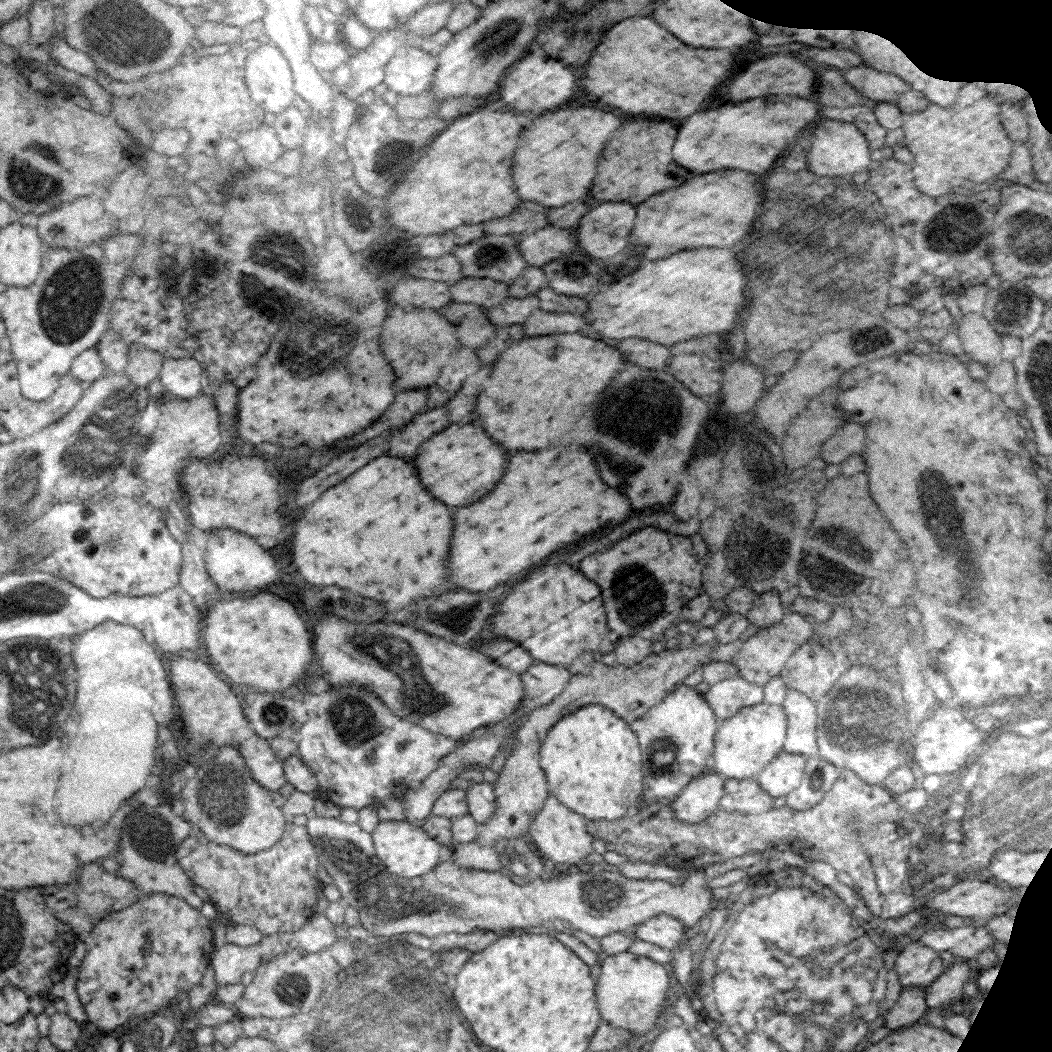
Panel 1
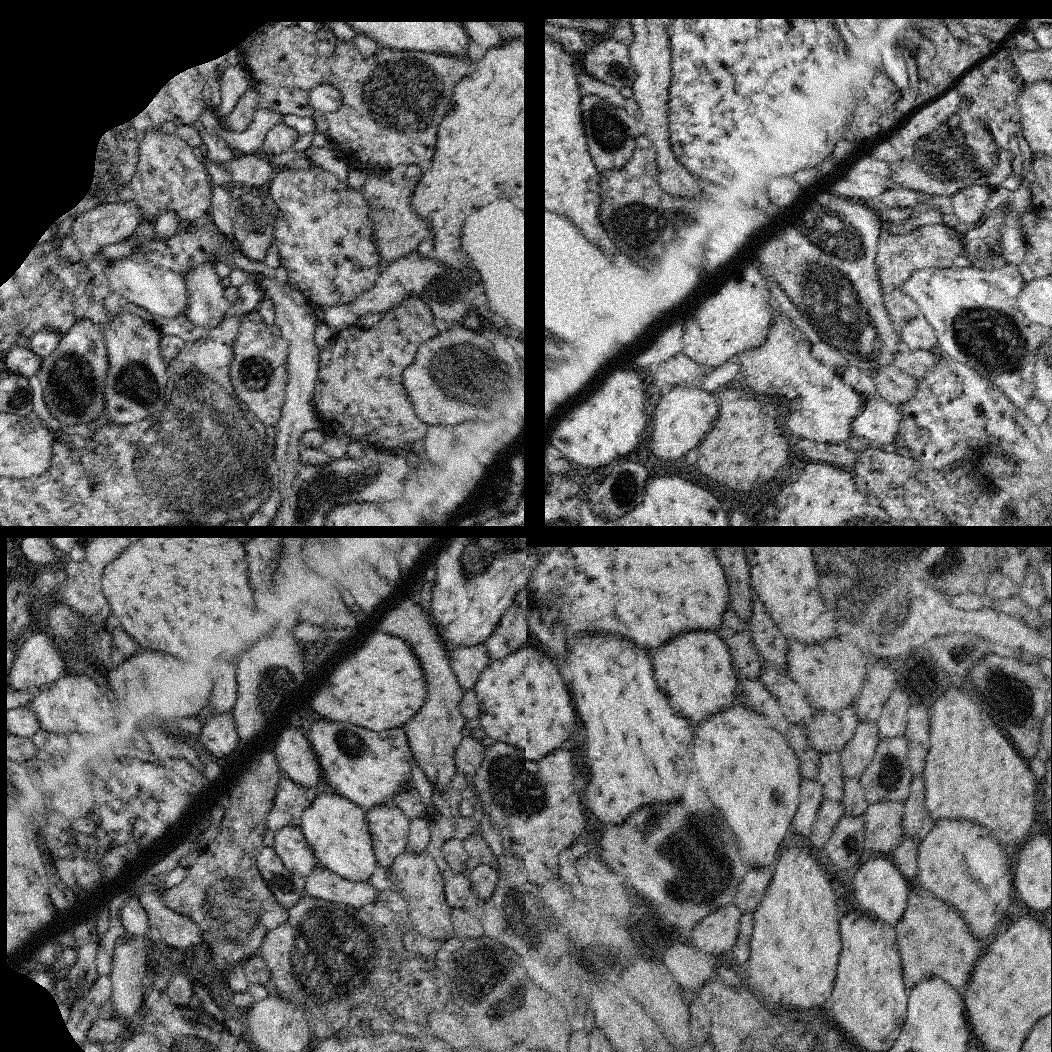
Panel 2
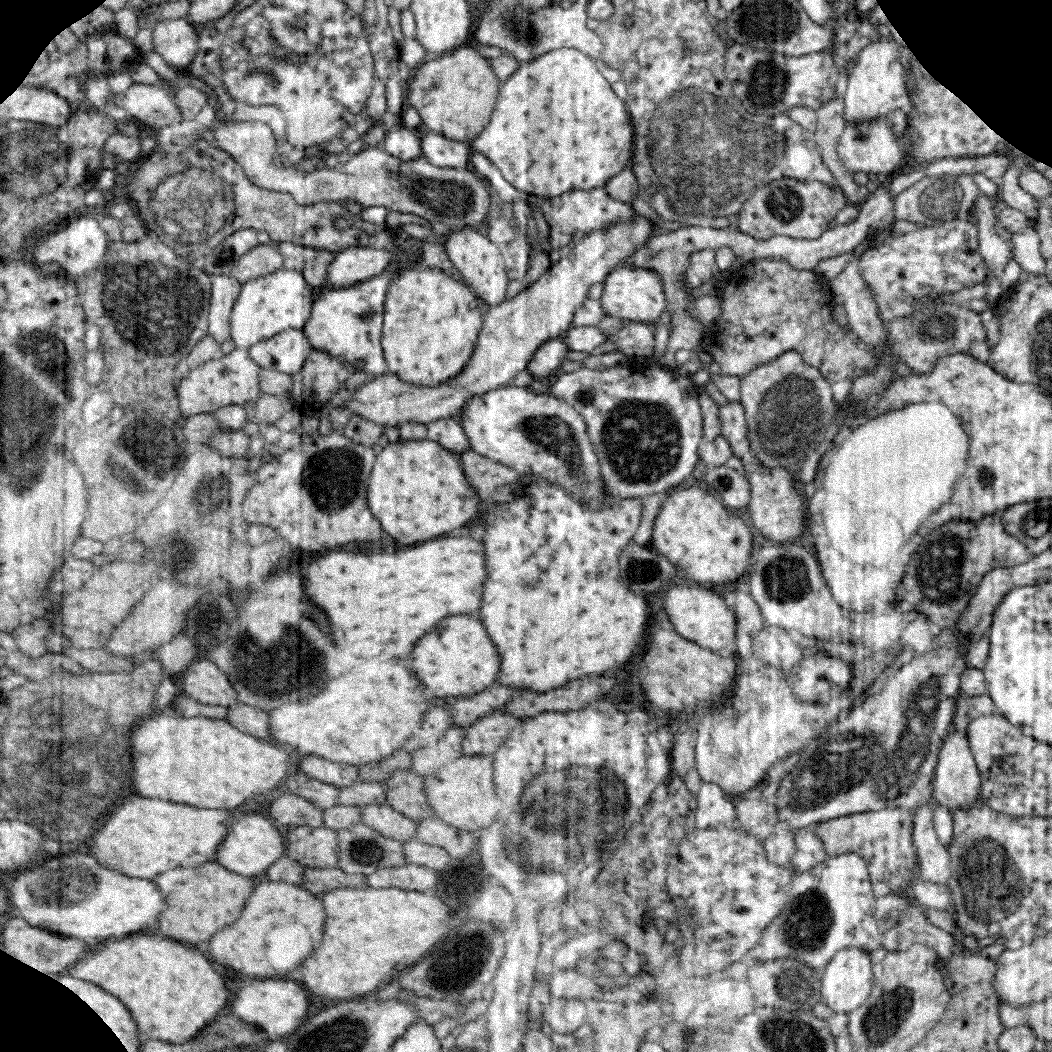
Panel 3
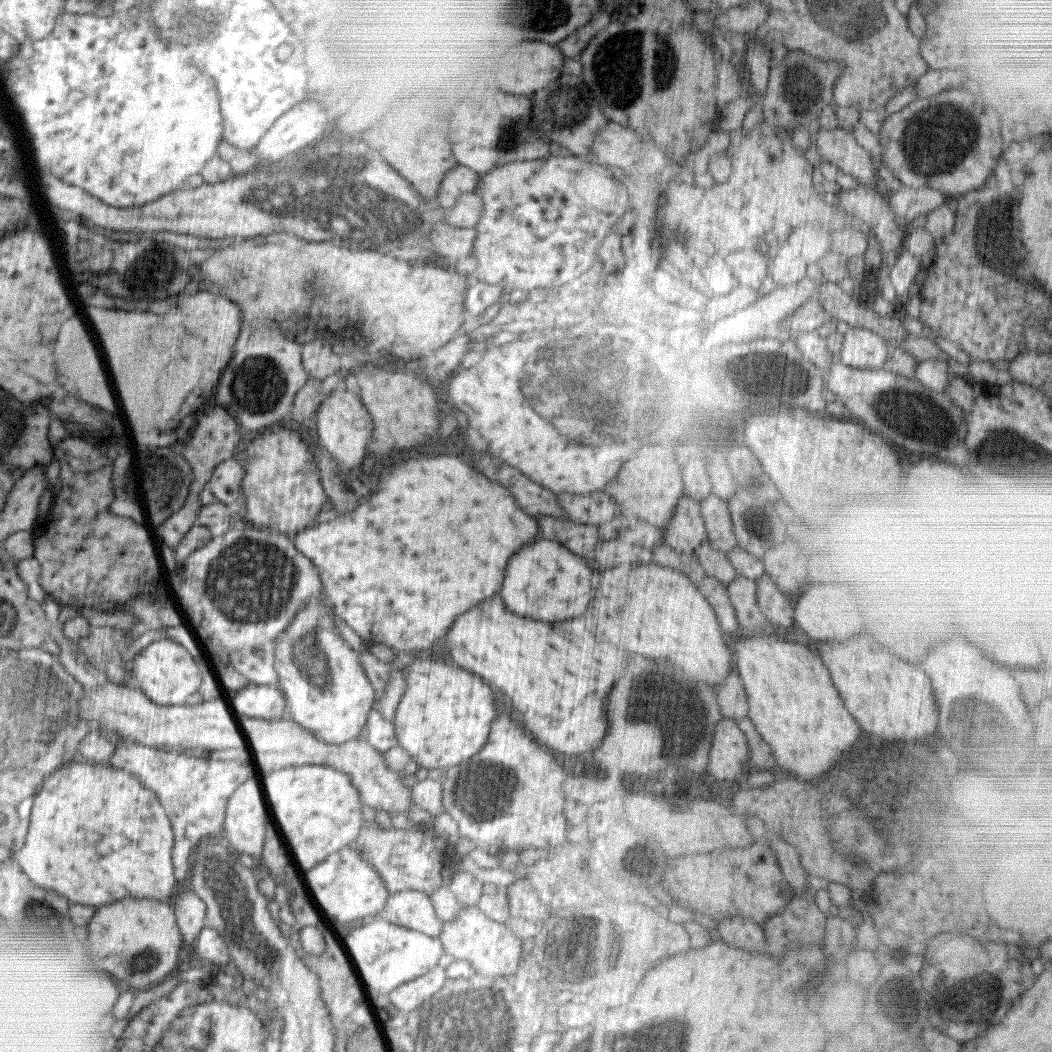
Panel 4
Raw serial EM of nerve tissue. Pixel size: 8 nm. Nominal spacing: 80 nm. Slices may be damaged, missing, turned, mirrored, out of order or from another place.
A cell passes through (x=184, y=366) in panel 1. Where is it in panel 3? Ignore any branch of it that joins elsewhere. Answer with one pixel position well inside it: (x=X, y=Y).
(x=716, y=806)

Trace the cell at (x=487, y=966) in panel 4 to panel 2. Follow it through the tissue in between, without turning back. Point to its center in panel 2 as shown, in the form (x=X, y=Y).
(x=417, y=881)

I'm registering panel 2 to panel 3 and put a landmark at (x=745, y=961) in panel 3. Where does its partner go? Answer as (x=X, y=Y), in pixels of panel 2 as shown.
(x=1022, y=398)

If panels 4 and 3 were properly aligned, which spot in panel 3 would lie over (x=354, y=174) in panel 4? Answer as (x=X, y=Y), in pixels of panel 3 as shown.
(x=885, y=773)

